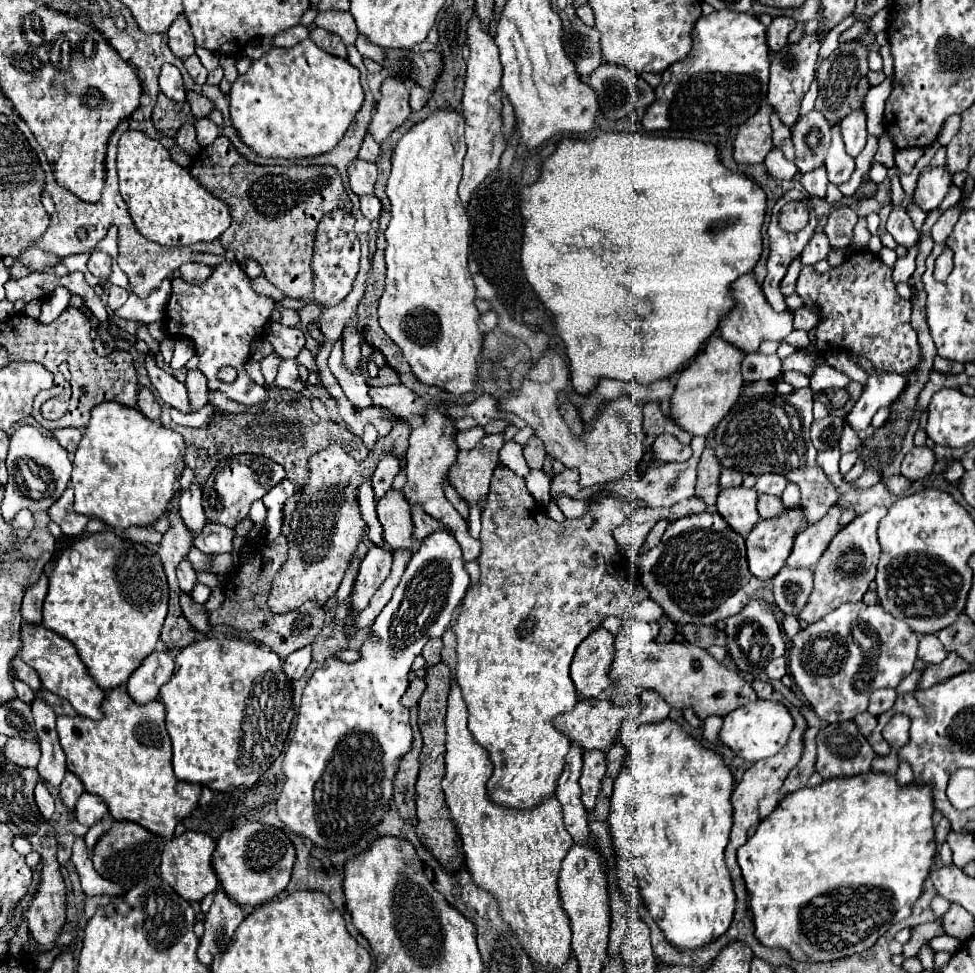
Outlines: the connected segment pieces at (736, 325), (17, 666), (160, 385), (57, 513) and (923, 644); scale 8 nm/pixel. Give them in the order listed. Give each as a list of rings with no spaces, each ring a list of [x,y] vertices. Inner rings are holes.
[[[745,273],[737,281],[733,281],[731,293],[733,293],[735,305],[729,313],[725,313],[725,317],[719,321],[719,327],[717,327],[719,335],[725,341],[737,345],[745,353],[755,353],[761,341],[783,341],[793,331],[793,315],[791,313],[779,315],[779,313],[773,313],[773,309],[769,309],[769,303],[765,301],[765,295],[761,293],[761,287],[757,285],[753,273]]]
[[[19,655],[13,659],[13,671],[15,671],[15,677],[21,679],[23,683],[27,683],[33,691],[41,689],[41,681],[39,681],[39,675],[37,671],[33,671]]]
[[[147,353],[145,369],[149,373],[149,379],[151,379],[153,387],[159,391],[163,401],[169,403],[171,407],[183,411],[183,413],[189,413],[189,399],[187,399],[185,385],[181,381],[177,381],[173,375],[167,375],[161,367],[157,367],[153,353]]]
[[[71,487],[65,489],[65,493],[49,507],[47,513],[63,529],[63,533],[71,535],[71,537],[83,535],[85,527],[89,523],[89,517],[85,517],[73,509],[73,489]]]
[[[927,633],[927,635],[919,637],[917,655],[925,663],[941,663],[947,657],[947,651],[945,651],[945,647],[941,645],[941,641],[935,633]]]

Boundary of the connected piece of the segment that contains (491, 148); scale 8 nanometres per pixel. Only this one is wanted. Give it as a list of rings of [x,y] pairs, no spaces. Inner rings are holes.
[[[477,17],[469,23],[467,29],[467,43],[471,47],[471,55],[467,59],[467,77],[463,89],[461,111],[465,117],[465,139],[467,139],[467,155],[463,161],[463,181],[459,185],[461,205],[467,207],[471,193],[477,185],[483,183],[487,175],[497,169],[501,153],[505,151],[503,135],[501,135],[501,63],[499,63],[499,49],[489,33],[481,29]]]

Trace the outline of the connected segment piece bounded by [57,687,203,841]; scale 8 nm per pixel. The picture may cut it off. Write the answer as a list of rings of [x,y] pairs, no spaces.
[[[117,687],[117,689],[113,689],[113,691],[107,693],[103,709],[105,709],[105,711],[103,711],[105,717],[103,717],[101,721],[91,721],[91,719],[81,717],[81,715],[75,715],[75,717],[57,717],[57,733],[59,733],[61,747],[63,747],[65,755],[67,755],[67,769],[69,769],[71,773],[75,773],[75,775],[83,781],[85,791],[89,791],[89,793],[93,793],[93,795],[99,795],[99,797],[105,801],[105,805],[107,805],[109,813],[113,815],[113,819],[117,819],[117,821],[135,821],[135,823],[143,825],[145,829],[149,829],[151,833],[159,835],[161,839],[169,841],[169,839],[175,835],[175,827],[197,807],[203,785],[191,785],[191,783],[185,783],[185,781],[177,781],[177,777],[175,777],[175,773],[173,773],[173,767],[171,767],[171,739],[169,739],[167,729],[165,729],[165,707],[163,707],[163,703],[157,701],[157,699],[141,707],[141,705],[137,705],[137,703],[127,695],[127,691],[125,691],[123,687]]]

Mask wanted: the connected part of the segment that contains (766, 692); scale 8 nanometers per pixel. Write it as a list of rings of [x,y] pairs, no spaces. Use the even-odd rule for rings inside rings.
[[[755,679],[751,685],[753,685],[755,693],[757,693],[761,699],[771,699],[771,695],[773,695],[773,687],[771,687],[769,681],[759,681],[759,679]]]

